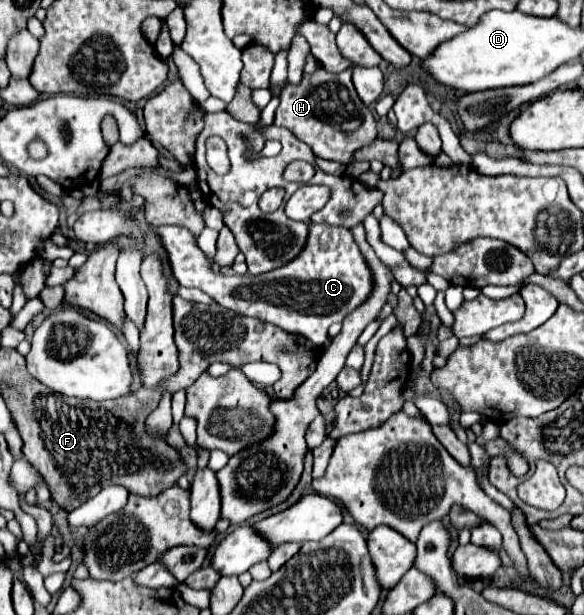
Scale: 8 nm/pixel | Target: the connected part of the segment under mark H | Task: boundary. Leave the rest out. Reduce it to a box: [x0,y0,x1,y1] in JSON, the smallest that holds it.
[276,69,376,163]

